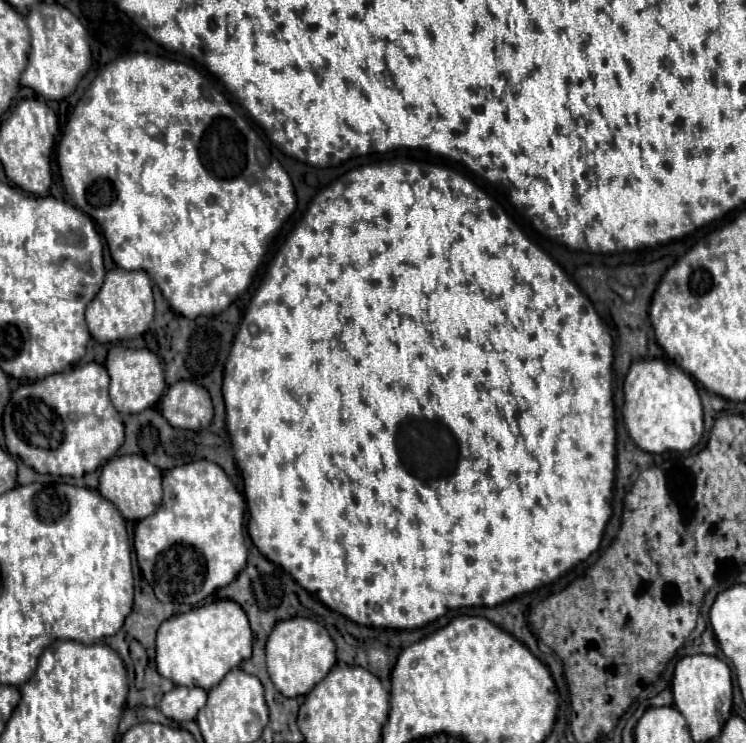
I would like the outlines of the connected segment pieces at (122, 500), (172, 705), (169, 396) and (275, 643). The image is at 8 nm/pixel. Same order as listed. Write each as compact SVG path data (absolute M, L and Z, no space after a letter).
M124 455L112 457L100 473L100 495L114 503L114 507L128 521L140 521L152 515L162 503L162 471L154 467L150 461L142 459L142 455Z
M174 687L162 697L160 711L172 721L194 721L206 705L206 691L200 687Z
M178 381L168 387L160 401L160 413L172 427L192 431L206 429L214 417L208 391L190 381Z
M286 619L274 627L270 633L270 639L266 643L266 665L268 665L268 675L274 683L274 687L284 695L284 697L298 697L306 695L312 691L314 685L318 685L334 667L336 663L336 647L326 629L312 621L312 619Z

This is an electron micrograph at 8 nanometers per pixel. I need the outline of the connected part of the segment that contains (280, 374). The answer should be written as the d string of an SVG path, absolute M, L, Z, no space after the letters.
M408 159L392 161L392 163L376 163L358 167L332 185L326 191L320 191L310 203L304 219L298 223L289 234L286 243L282 245L275 256L264 283L258 293L250 301L250 315L246 311L240 329L234 337L232 351L224 369L224 401L226 401L226 423L232 441L232 451L236 465L244 479L244 495L247 511L250 511L248 533L258 551L280 565L286 573L290 573L300 587L318 597L332 611L344 615L346 619L378 629L418 629L424 627L438 617L442 617L450 609L458 607L496 607L516 595L530 593L542 585L554 583L562 573L572 569L576 563L588 559L602 541L604 527L612 517L612 485L616 471L616 430L614 401L612 401L612 363L614 361L614 339L611 328L607 326L594 311L592 303L584 297L584 293L574 285L562 267L550 259L543 249L532 242L518 225L504 213L504 209L488 197L482 189L478 189L472 181L468 181L458 171L448 167L438 167L430 163L414 163Z

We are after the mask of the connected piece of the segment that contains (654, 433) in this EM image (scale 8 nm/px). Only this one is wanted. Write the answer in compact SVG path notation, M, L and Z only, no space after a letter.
M662 359L638 361L630 365L624 379L624 407L622 407L626 429L636 443L646 453L664 451L690 451L702 437L704 419L702 403L696 391L696 383L674 363Z

